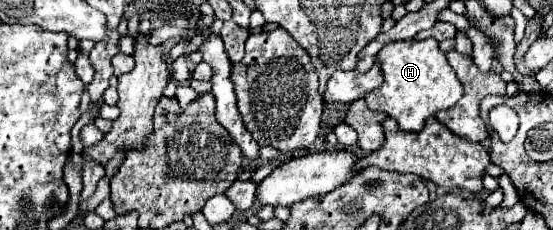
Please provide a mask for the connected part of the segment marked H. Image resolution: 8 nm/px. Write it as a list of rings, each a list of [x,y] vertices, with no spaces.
[[[436,39],[388,43],[376,59],[380,61],[384,83],[364,97],[366,105],[374,111],[388,113],[398,121],[402,131],[422,131],[428,117],[434,117],[442,109],[450,109],[462,97],[462,83],[454,75]]]

